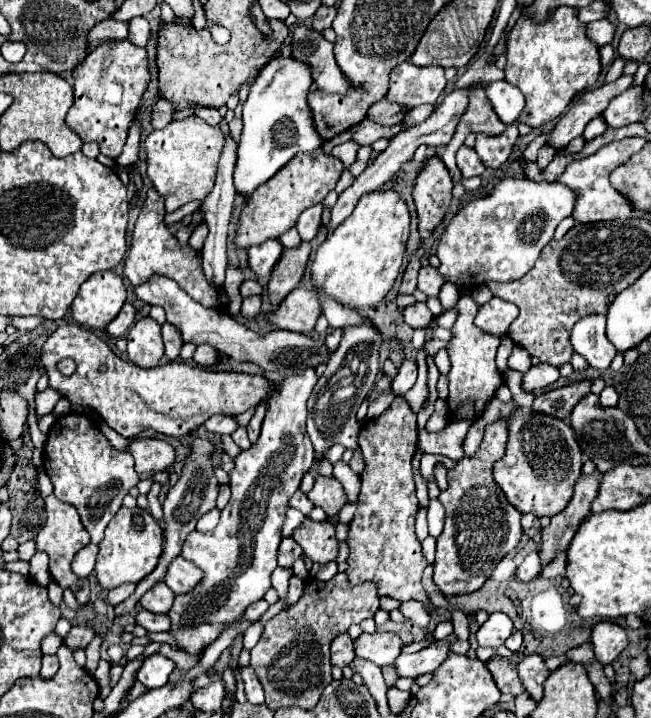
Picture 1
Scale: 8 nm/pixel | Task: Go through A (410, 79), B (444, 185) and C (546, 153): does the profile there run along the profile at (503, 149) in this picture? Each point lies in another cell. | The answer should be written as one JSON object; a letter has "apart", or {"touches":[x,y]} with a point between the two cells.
{"A":"apart","B":"apart","C":"apart"}

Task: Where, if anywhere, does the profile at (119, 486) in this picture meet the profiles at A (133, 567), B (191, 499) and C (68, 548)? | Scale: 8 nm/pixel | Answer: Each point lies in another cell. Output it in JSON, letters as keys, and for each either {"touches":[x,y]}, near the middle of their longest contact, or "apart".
{"A":{"touches":[108,524]},"B":"apart","C":{"touches":[69,504]}}

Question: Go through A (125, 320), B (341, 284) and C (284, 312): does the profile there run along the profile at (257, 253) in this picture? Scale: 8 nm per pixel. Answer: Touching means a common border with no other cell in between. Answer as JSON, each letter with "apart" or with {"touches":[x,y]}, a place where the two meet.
{"A":"apart","B":"apart","C":"apart"}

